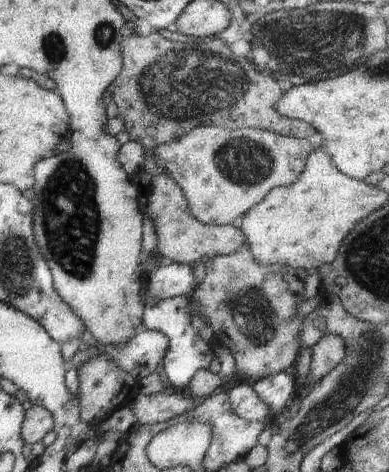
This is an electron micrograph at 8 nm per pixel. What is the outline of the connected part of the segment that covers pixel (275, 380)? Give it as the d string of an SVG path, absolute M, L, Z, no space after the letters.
M289 371L246 382L250 383L258 398L272 410L271 417L275 423L283 421L287 410L286 402L296 390L294 387L296 386L296 381Z

